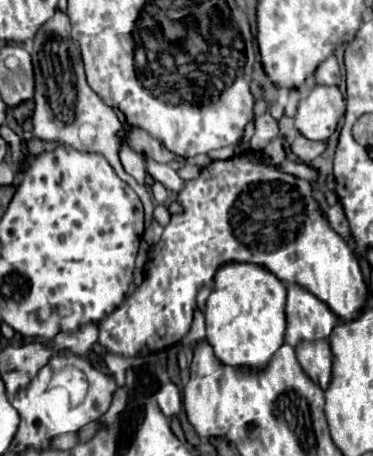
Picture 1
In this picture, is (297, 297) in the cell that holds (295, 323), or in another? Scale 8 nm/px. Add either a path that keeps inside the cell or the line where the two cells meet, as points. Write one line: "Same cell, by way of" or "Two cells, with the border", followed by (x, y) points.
Same cell, by way of (293, 310)

